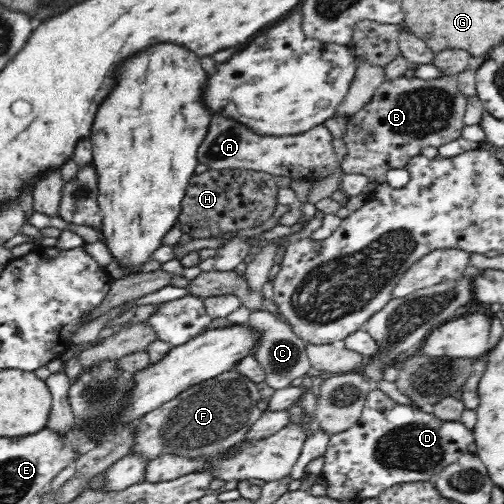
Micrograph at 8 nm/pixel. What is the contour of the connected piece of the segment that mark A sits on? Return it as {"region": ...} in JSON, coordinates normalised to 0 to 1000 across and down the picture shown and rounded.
{"region":[[[421,228],[413,262],[395,286],[391,325],[405,325],[411,337],[504,337],[540,349],[583,349],[607,353],[607,345],[635,341],[643,333],[663,345],[677,329],[675,308],[661,290],[663,272],[643,246],[587,270],[512,270],[482,246]]]}

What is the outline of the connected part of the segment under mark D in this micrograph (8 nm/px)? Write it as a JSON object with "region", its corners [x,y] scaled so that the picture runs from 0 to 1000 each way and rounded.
{"region":[[[740,770],[726,786],[714,829],[685,857],[655,867],[643,901],[643,927],[635,944],[647,960],[647,982],[681,994],[685,990],[748,988],[784,960],[861,952],[885,925],[925,901],[929,885],[942,877],[938,853],[915,835],[873,833],[849,812],[829,815],[812,804],[790,802],[760,776]]]}

